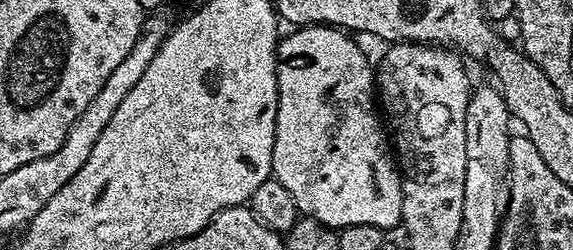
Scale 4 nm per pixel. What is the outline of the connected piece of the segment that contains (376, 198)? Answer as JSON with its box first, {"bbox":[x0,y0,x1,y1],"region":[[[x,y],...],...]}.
{"bbox":[272,23,403,231],"region":[[[314,23],[294,28],[289,32],[293,33],[287,34],[286,37],[284,34],[277,42],[277,118],[275,119],[272,176],[279,183],[283,183],[283,187],[287,187],[287,191],[291,191],[291,199],[295,199],[298,214],[314,217],[328,229],[340,231],[347,227],[355,227],[355,223],[368,223],[370,227],[379,227],[386,231],[398,228],[401,225],[401,212],[403,211],[401,174],[394,154],[391,152],[391,141],[387,136],[386,126],[383,124],[378,106],[375,104],[375,69],[371,61],[369,65],[368,55],[352,41],[354,38],[348,32],[331,25]]]}

